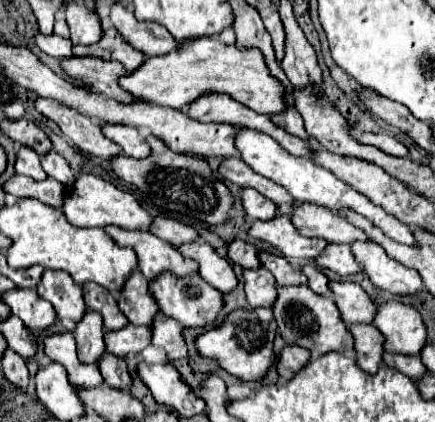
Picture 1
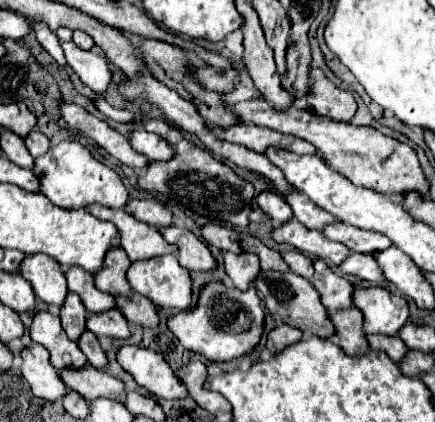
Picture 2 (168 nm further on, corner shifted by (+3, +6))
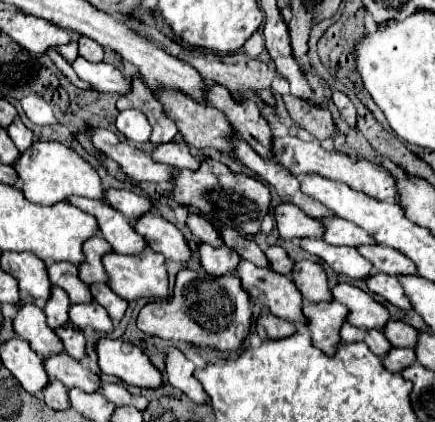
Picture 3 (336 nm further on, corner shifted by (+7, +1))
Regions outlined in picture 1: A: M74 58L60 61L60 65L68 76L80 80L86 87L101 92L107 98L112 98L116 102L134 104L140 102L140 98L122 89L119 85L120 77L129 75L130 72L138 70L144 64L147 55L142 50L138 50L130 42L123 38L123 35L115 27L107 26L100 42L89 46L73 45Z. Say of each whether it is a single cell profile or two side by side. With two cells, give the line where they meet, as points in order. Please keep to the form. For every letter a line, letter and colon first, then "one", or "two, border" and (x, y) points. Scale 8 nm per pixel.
A: two, border (76, 56), (113, 59), (118, 61), (129, 72)

